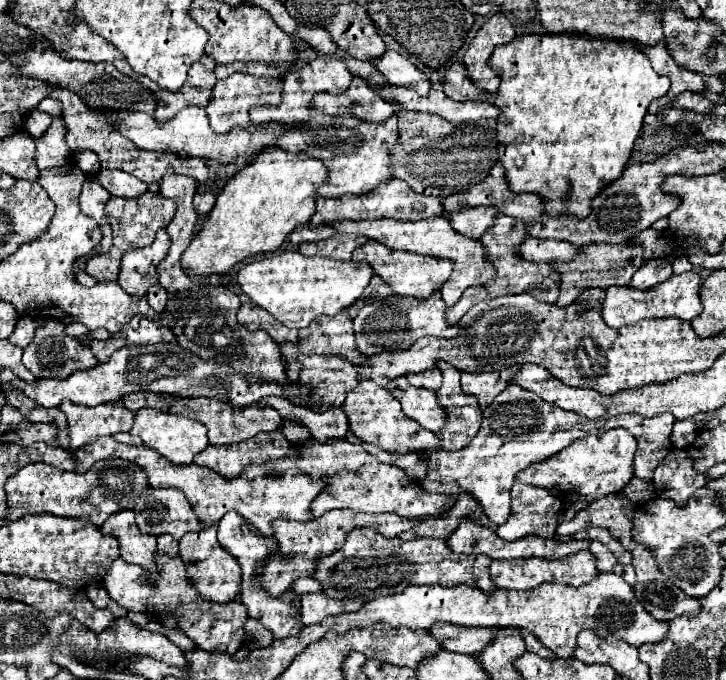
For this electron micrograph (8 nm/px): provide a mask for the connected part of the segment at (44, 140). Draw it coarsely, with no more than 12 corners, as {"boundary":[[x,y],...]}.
{"boundary":[[52,121],[36,141],[38,169],[68,163],[66,123]]}

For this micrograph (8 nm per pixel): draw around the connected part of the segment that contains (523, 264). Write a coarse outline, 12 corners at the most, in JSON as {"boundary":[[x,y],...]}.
{"boundary":[[500,215],[482,243],[496,279],[448,309],[456,323],[478,301],[528,293],[556,303],[560,275],[520,257],[520,219]]}

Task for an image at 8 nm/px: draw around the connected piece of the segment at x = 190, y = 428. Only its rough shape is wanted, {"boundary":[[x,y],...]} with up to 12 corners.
{"boundary":[[140,409],[130,435],[176,465],[208,447],[206,427]]}

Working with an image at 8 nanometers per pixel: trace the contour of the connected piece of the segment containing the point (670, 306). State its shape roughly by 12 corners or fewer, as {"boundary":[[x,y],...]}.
{"boundary":[[700,273],[652,289],[608,287],[602,317],[620,329],[642,319],[694,319]]}

